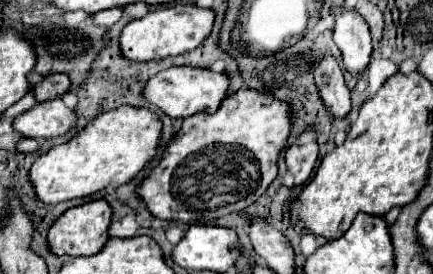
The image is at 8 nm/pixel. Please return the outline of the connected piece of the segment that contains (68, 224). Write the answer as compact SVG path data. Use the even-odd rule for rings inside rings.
M106 200L86 202L82 206L74 206L66 210L48 230L48 250L56 256L92 256L98 254L108 240L108 224L112 218L112 210Z

